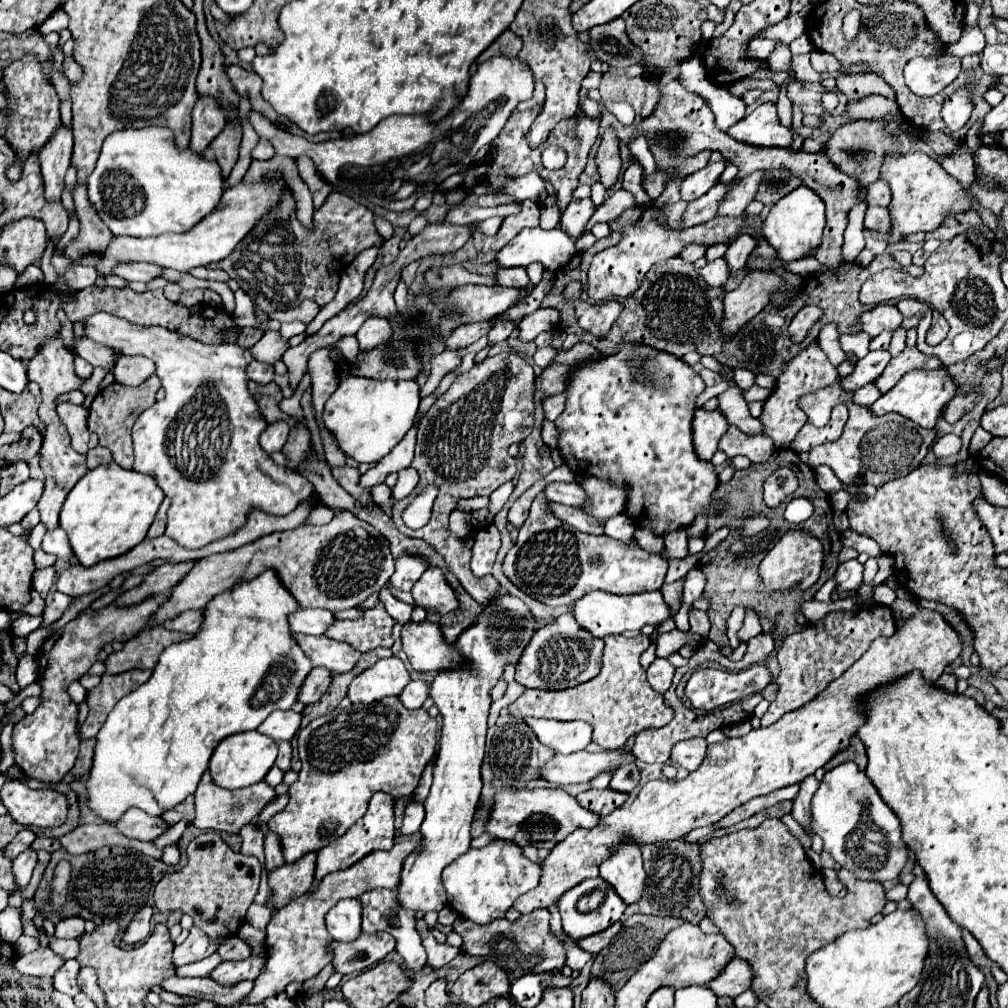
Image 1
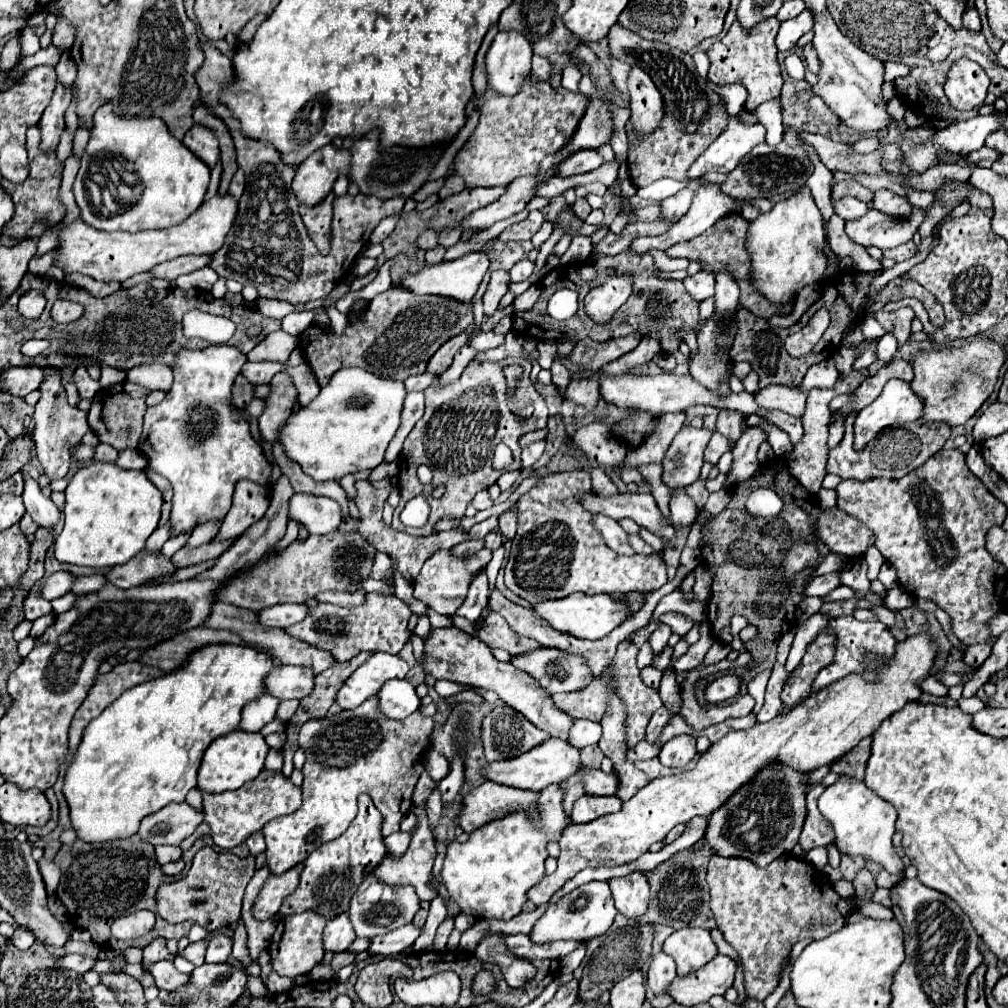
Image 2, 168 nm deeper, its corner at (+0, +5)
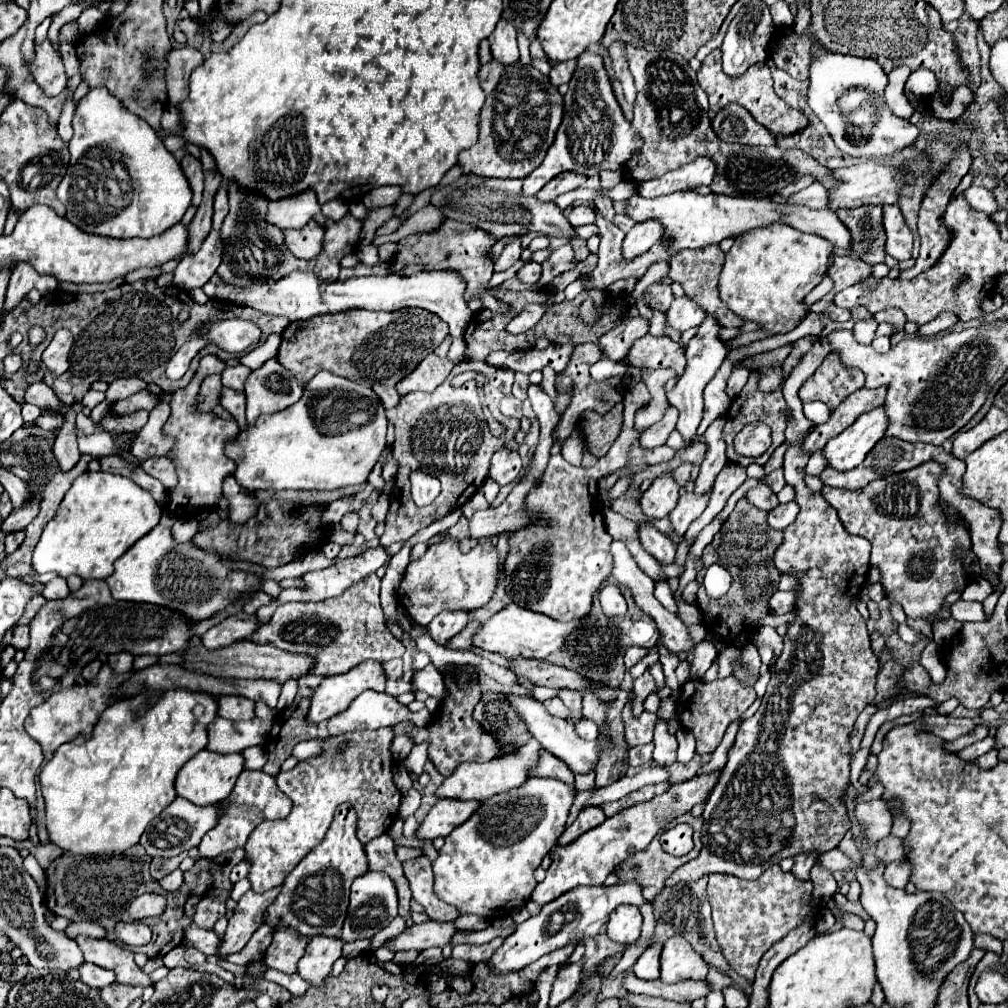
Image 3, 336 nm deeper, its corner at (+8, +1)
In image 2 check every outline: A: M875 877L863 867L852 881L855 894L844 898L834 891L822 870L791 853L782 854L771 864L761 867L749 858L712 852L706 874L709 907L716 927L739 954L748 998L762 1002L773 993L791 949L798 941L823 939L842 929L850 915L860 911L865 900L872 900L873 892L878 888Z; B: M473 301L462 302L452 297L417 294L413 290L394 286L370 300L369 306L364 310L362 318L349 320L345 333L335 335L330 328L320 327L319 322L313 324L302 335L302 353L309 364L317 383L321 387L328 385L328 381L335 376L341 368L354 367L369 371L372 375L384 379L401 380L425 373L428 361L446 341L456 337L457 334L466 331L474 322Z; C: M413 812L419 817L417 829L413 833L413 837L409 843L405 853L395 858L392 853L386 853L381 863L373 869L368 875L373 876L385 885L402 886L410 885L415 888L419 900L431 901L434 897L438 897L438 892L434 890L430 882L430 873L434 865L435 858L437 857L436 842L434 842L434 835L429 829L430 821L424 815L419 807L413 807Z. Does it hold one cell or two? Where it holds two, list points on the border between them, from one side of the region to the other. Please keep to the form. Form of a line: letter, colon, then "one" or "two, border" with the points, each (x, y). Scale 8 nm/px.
A: one
B: one
C: one

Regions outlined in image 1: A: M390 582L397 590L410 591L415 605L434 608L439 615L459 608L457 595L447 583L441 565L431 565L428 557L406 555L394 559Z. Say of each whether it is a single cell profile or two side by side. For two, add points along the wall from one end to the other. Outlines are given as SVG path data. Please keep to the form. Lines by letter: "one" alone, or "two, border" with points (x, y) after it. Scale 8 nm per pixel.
A: two, border (430, 563), (419, 577), (410, 590)

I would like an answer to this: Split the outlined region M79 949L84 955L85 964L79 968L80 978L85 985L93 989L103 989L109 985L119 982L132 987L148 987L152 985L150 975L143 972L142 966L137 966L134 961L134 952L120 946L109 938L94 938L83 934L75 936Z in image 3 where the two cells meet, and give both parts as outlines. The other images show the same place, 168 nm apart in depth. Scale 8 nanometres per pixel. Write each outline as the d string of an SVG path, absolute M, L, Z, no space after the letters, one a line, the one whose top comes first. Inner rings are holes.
M78 934L74 941L81 949L85 962L115 972L116 982L142 988L152 985L150 975L145 974L141 970L142 966L137 966L135 963L133 951L109 938L94 938Z
M86 962L79 968L80 978L85 985L93 989L103 989L116 982L115 972L102 969L93 963Z

